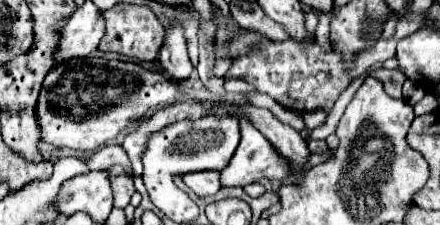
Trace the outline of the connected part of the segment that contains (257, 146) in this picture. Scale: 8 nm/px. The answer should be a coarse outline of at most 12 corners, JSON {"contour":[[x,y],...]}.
{"contour":[[236,110],[242,140],[220,170],[222,188],[260,178],[282,180],[290,166],[276,148]]}

